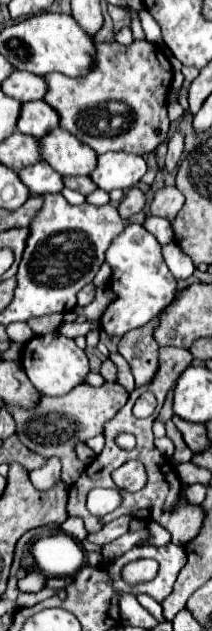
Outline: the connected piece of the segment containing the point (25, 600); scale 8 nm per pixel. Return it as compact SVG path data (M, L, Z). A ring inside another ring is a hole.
M45 588L45 590L41 590L41 592L35 592L35 594L19 594L19 598L17 598L17 606L21 608L21 606L33 606L33 604L37 604L37 602L41 602L41 600L45 600L45 598L49 598L51 594L61 594L61 596L65 596L65 592L63 590L49 590L49 588Z

